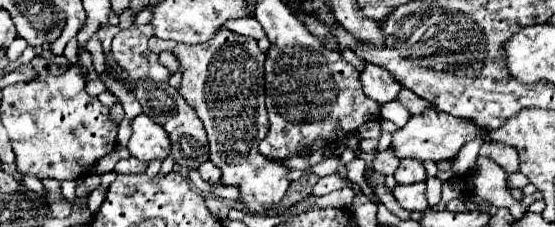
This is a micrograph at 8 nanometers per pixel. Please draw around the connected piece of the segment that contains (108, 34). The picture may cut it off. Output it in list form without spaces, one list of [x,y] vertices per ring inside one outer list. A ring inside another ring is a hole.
[[[102,25],[102,29],[98,29],[98,39],[102,43],[102,51],[104,51],[104,57],[110,55],[110,41],[114,39],[114,35],[118,33],[120,29],[116,25]]]

